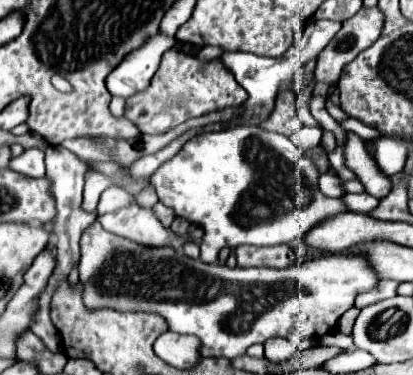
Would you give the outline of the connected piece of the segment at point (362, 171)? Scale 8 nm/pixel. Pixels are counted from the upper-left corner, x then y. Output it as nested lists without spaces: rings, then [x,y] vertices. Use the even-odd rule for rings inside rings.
[[[347,132],[347,140],[349,140],[345,146],[347,168],[351,168],[357,174],[357,178],[365,184],[369,194],[373,194],[379,200],[385,198],[385,194],[389,194],[391,190],[391,180],[379,170],[375,160],[367,154],[365,144],[357,134]]]

